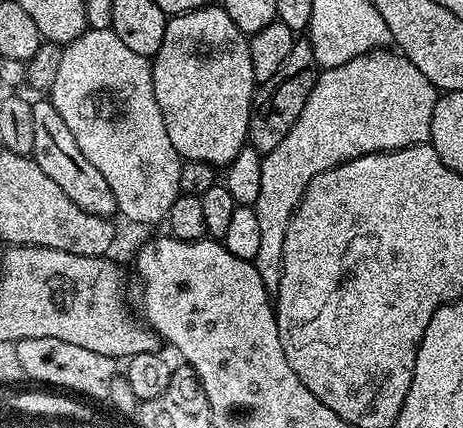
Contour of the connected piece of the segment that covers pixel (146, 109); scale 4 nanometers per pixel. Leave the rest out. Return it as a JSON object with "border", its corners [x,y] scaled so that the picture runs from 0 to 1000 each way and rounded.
{"border":[[[188,65],[177,84],[136,107],[108,234],[143,297],[151,297],[168,353],[194,371],[197,386],[229,416],[238,446],[246,446],[257,505],[294,526],[337,526],[343,516],[348,523],[367,484],[376,484],[376,465],[391,458],[384,409],[393,369],[367,334],[367,315],[359,315],[359,287],[341,231],[333,231],[326,140],[281,119],[244,68]]]}

